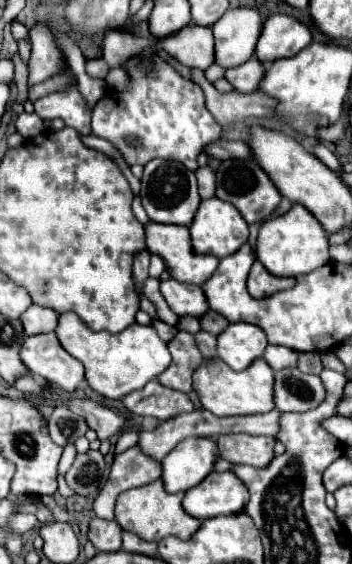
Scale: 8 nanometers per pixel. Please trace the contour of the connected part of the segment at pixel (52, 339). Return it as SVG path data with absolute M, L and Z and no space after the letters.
M54 333L26 337L20 359L32 375L44 377L64 391L74 391L84 381L84 365L62 349Z

